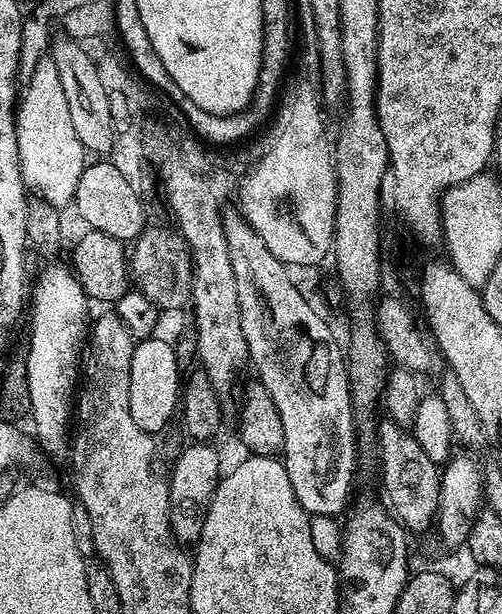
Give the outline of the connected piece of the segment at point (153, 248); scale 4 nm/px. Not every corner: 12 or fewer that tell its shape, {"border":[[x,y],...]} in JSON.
{"border":[[148,226],[129,247],[132,284],[160,312],[191,301],[191,252]]}

